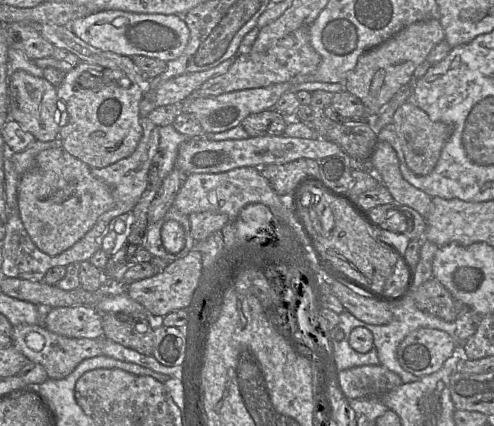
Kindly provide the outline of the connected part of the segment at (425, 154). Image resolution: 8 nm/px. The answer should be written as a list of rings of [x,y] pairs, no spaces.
[[[413,101],[398,107],[393,116],[392,128],[399,138],[407,166],[417,175],[427,175],[434,169],[444,144],[454,132],[452,125],[432,121]]]

